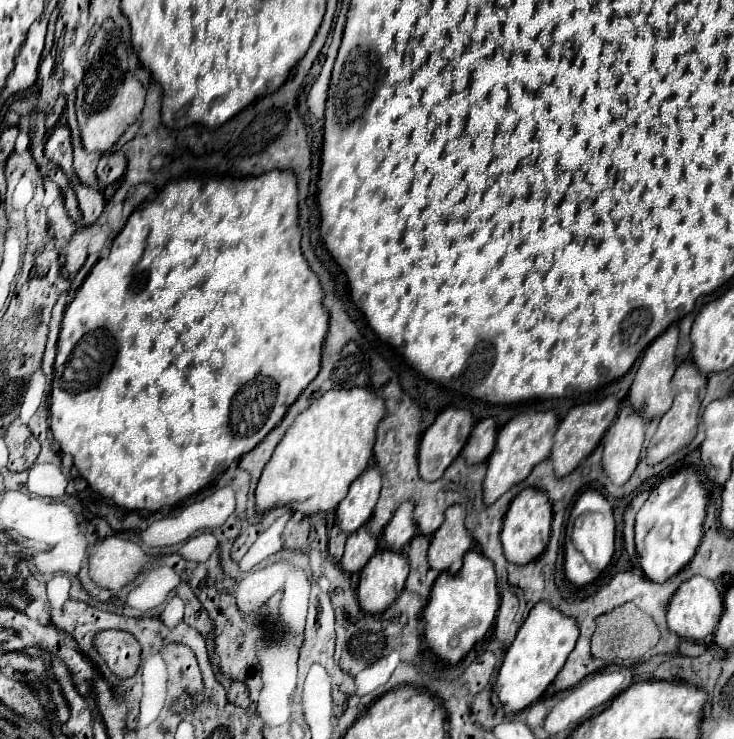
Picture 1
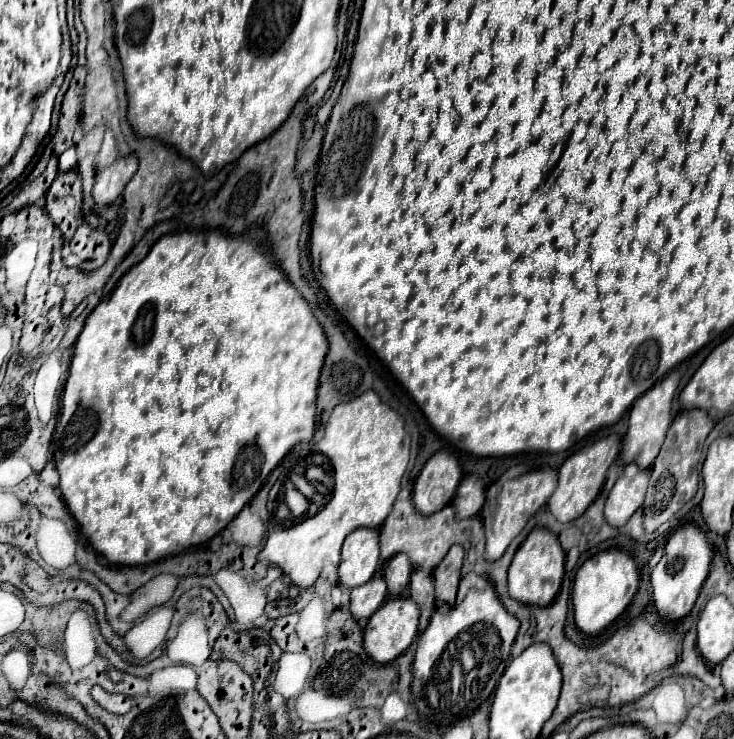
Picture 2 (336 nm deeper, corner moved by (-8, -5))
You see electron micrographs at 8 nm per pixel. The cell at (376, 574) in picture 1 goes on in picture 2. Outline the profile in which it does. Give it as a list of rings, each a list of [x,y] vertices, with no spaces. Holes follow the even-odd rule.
[[[395,598],[387,600],[367,622],[365,628],[365,652],[375,660],[375,664],[389,664],[397,656],[401,656],[417,636],[417,620],[419,608],[411,598]]]

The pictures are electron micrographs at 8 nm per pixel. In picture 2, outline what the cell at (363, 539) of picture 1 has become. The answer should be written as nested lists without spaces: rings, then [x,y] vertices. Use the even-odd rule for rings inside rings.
[[[375,576],[371,578],[371,582],[351,590],[349,610],[355,616],[355,620],[369,620],[385,602],[385,598],[387,598],[387,584],[383,578]]]

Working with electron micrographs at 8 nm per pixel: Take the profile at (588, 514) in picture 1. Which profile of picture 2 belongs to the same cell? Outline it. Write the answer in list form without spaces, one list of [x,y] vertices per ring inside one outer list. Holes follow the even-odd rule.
[[[611,548],[595,554],[593,558],[587,558],[583,566],[577,570],[573,582],[573,606],[575,606],[577,628],[587,636],[599,636],[625,612],[637,588],[639,588],[637,564],[627,552]]]

